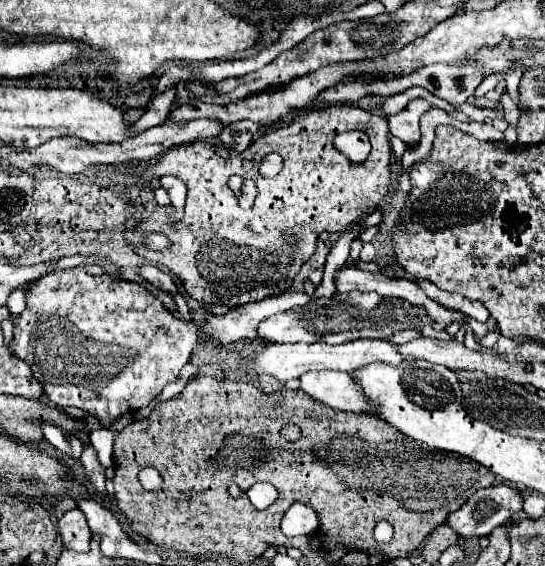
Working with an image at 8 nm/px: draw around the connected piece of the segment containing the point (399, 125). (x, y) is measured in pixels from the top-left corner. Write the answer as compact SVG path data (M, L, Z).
M413 99L401 113L391 115L387 119L389 133L393 137L401 137L407 145L417 145L419 137L419 117L431 107L429 101L425 99Z

